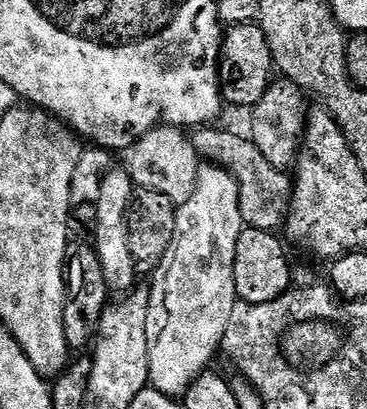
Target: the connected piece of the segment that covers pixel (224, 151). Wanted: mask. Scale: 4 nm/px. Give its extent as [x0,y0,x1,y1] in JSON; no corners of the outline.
[191,129,293,233]

